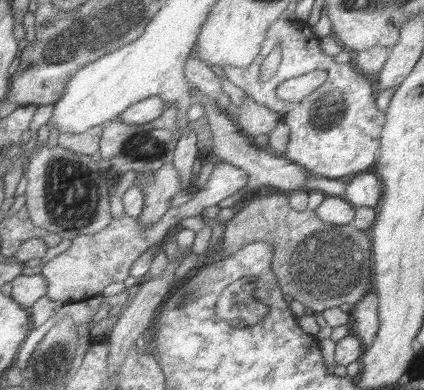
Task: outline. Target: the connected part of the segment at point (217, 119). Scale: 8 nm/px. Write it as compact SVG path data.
M194 86L190 88L190 92L192 92L192 104L198 104L198 106L202 108L202 112L204 112L202 118L208 120L208 126L210 126L210 132L212 132L212 148L210 148L212 158L214 158L216 162L232 164L232 166L244 170L246 176L248 176L246 186L244 186L242 190L234 192L234 196L228 196L226 200L222 200L222 202L218 204L218 208L232 208L234 204L238 204L240 200L244 200L248 192L258 190L258 188L262 188L262 186L274 186L274 188L282 190L284 194L290 194L290 192L296 192L296 190L306 190L304 180L306 180L306 174L308 174L308 172L304 172L304 168L300 168L298 164L286 160L284 156L274 154L274 152L268 150L268 148L258 148L258 146L254 146L252 138L246 136L246 134L242 134L240 124L238 124L228 112L216 108L216 100L214 100L212 96L202 94L202 92L200 92L198 88L194 88Z

